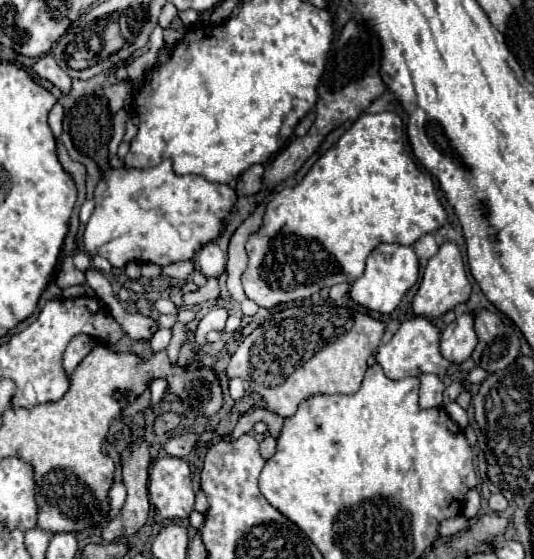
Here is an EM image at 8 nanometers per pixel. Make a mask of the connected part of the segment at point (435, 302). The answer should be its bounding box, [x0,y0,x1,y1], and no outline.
[411,242,471,318]

